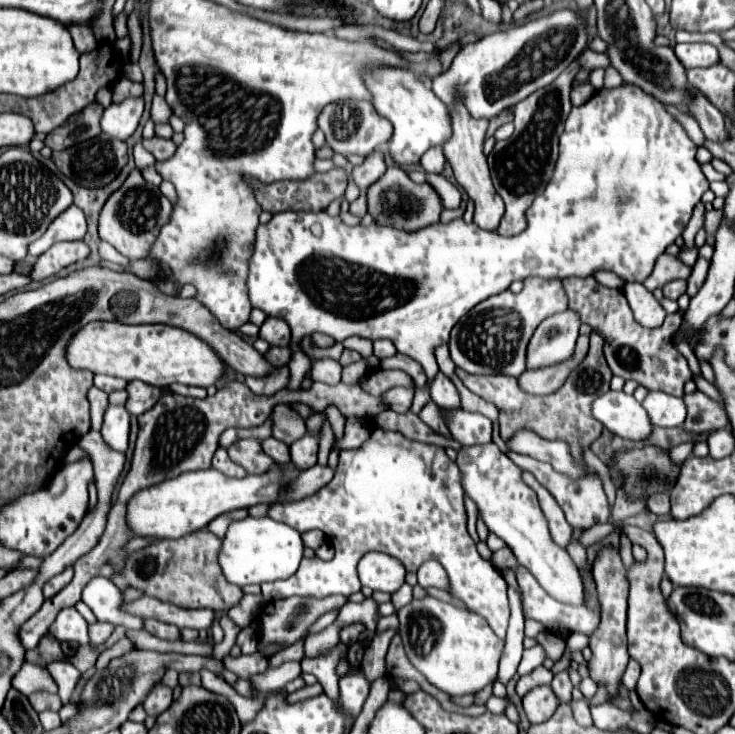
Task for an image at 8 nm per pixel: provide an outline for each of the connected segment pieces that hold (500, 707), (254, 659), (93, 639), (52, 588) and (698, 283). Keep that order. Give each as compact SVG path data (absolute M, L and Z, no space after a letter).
M491 695L485 706L489 712L494 714L500 714L504 712L508 703L508 698L499 698L494 695Z
M254 653L254 655L238 655L238 657L226 655L222 661L224 661L226 669L230 669L232 673L236 673L240 679L248 679L250 675L264 673L268 669L268 659L262 657L260 653Z
M96 621L96 623L92 623L90 625L90 645L102 645L108 637L110 637L110 633L114 631L114 625L110 625L110 623L102 623L102 621Z
M68 565L68 567L58 575L58 577L52 577L52 579L50 579L50 583L48 583L48 585L44 585L44 597L46 597L46 599L50 599L52 595L56 595L56 593L58 593L58 591L60 591L60 589L62 589L62 587L64 587L64 585L73 578L73 575L73 567Z
M698 257L698 261L696 261L696 265L692 267L692 273L690 273L690 277L688 277L688 295L690 297L694 297L696 295L696 291L702 287L702 283L704 283L704 279L706 279L706 273L708 273L708 267L710 267L710 261L706 261L704 257Z

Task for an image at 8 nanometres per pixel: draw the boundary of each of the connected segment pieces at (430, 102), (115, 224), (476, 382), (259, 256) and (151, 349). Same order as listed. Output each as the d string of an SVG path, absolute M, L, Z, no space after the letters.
M380 67L376 71L366 71L364 81L374 97L372 105L376 111L394 125L394 135L388 141L388 155L398 167L420 167L420 159L430 147L438 147L450 139L452 121L448 105L444 105L412 69Z
M134 169L126 177L122 187L114 191L104 203L100 211L100 221L98 221L98 233L104 241L112 243L124 257L144 259L144 255L148 253L148 247L158 237L160 227L170 219L170 213L172 213L172 203L160 193L158 187L152 187L152 183L146 183L138 169Z
M592 331L590 335L590 351L582 365L570 373L568 381L552 395L536 397L520 391L518 379L508 375L470 375L464 369L456 369L456 375L460 381L478 397L494 403L500 411L500 435L504 441L510 441L518 429L530 429L536 431L536 435L544 439L564 439L572 447L572 455L576 459L582 459L582 447L590 445L594 439L602 433L602 423L596 421L590 413L592 401L610 391L610 379L612 371L604 359L604 337L598 331Z
M624 83L622 87L616 89L600 89L596 91L596 95L592 95L592 99L588 99L584 105L580 107L572 107L568 119L566 119L566 129L560 135L560 153L558 153L558 161L556 161L556 169L554 175L550 179L550 183L546 185L544 193L538 195L534 199L534 203L528 207L526 217L528 217L528 227L526 231L522 231L516 237L496 237L480 227L476 227L474 223L468 225L462 219L456 219L452 223L434 223L428 225L420 231L400 231L392 225L388 227L380 227L380 223L372 223L368 227L364 225L356 225L350 227L346 225L340 215L338 217L330 217L326 211L320 213L308 213L308 211L284 211L284 213L276 213L266 225L260 225L256 231L256 243L254 243L254 253L248 261L248 279L246 279L246 287L248 287L248 297L252 301L252 307L262 309L266 315L270 317L280 317L286 319L290 329L292 329L292 359L288 364L290 369L290 379L287 389L296 390L300 385L312 366L310 358L297 348L304 335L322 331L326 335L332 335L336 341L344 341L346 337L358 335L358 337L366 337L366 339L392 339L398 353L408 355L412 359L416 359L426 375L428 375L428 383L430 379L438 373L438 363L434 359L434 347L448 343L450 331L452 327L458 323L458 319L462 315L466 315L474 305L478 305L480 301L502 293L510 287L512 281L524 281L528 277L542 277L542 279L566 279L566 277L588 277L594 275L596 271L614 271L616 275L620 275L624 281L644 281L652 269L656 259L666 251L668 245L672 245L676 241L676 237L682 235L682 231L686 229L694 207L698 205L700 197L704 195L704 191L708 191L708 179L704 177L700 163L696 163L696 145L692 143L692 139L686 135L686 131L682 129L682 125L664 109L664 105L658 99L652 99L652 95L644 93L640 87Z
M108 321L88 323L72 337L68 345L68 363L74 369L88 369L92 373L122 377L126 381L140 379L162 389L172 383L206 389L226 377L228 369L224 359L190 331L172 325L122 325Z

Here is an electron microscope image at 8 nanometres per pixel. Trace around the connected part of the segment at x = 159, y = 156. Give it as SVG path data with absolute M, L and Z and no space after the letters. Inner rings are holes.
M152 137L144 141L144 147L156 157L156 161L166 161L176 153L176 145L172 139L160 139L160 137Z

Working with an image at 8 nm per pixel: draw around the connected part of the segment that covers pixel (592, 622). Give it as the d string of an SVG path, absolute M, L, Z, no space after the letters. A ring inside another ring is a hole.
M520 563L516 567L512 567L514 575L516 575L516 581L518 581L518 587L522 591L522 611L526 615L526 619L534 619L538 623L544 625L546 631L554 633L554 635L562 635L562 633L584 633L584 635L592 635L596 631L596 627L600 625L600 611L598 609L592 609L588 605L590 597L588 593L584 591L584 603L580 607L570 607L568 603L560 603L556 599L552 599L540 585L538 581L532 577L532 573L522 567Z

